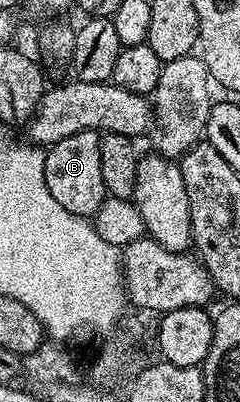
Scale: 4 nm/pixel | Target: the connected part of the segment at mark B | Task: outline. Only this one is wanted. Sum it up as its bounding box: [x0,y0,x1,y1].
[45,131,107,217]

